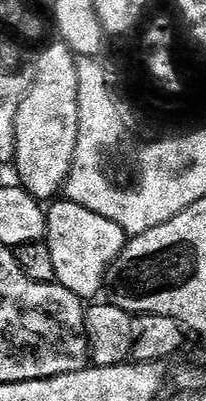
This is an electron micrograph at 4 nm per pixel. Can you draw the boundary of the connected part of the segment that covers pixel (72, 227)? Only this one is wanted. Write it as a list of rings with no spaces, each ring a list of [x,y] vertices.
[[[64,198],[54,199],[48,205],[45,214],[45,240],[55,262],[56,283],[82,298],[102,291],[109,265],[127,243],[125,231],[115,226],[115,222],[110,222],[99,214],[91,214],[91,210],[83,210],[83,206]]]

